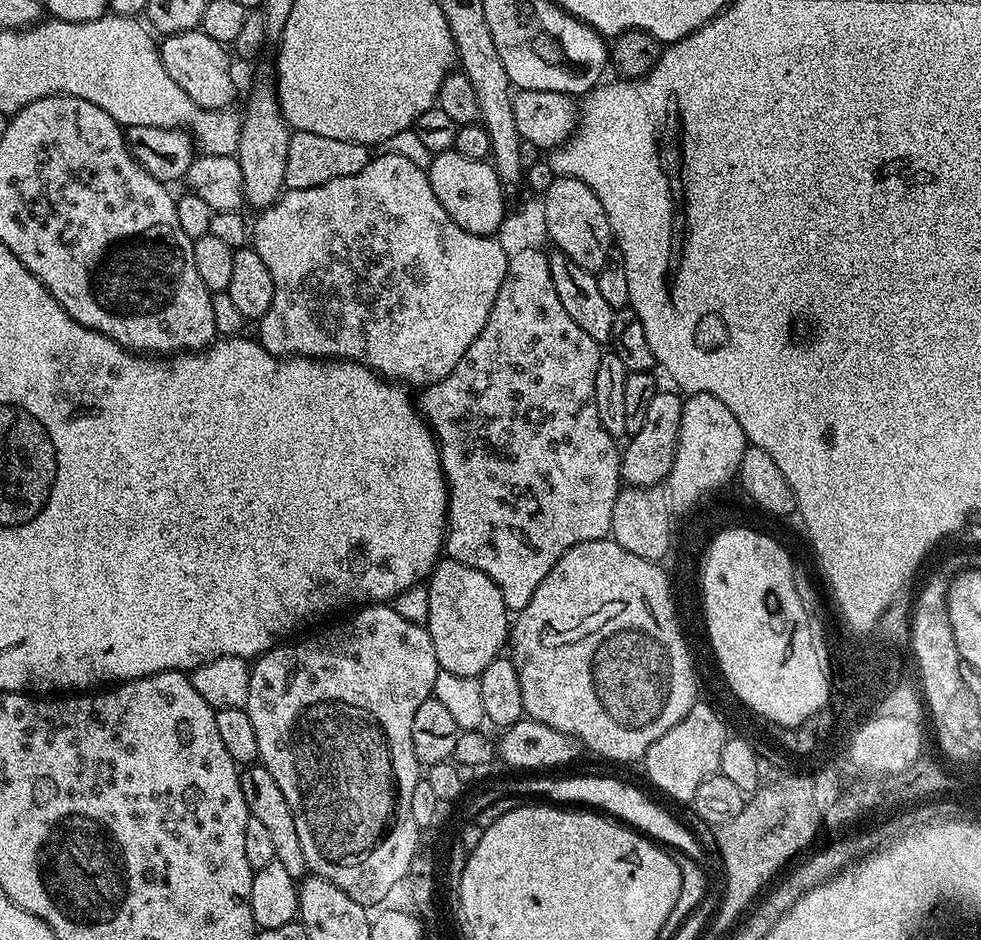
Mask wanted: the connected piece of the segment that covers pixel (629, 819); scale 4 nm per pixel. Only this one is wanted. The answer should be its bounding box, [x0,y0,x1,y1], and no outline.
[507,774,704,864]

